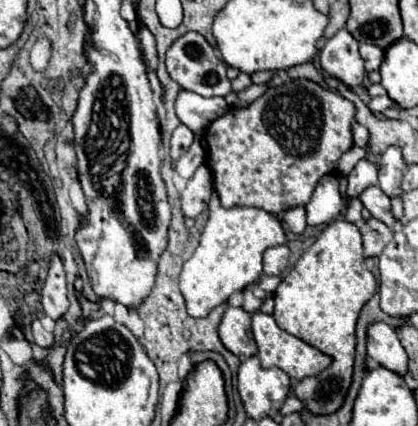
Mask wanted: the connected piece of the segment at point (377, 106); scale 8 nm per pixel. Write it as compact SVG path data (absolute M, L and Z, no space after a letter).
M382 95L382 97L372 97L370 101L368 101L368 107L374 111L374 113L382 113L384 109L388 109L388 107L398 107L388 95Z

